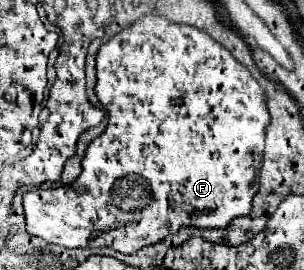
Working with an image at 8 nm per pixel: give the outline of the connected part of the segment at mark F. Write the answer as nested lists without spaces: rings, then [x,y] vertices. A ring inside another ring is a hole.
[[[143,16],[129,28],[121,30],[113,40],[105,42],[97,54],[97,86],[95,94],[103,108],[107,110],[109,124],[101,136],[97,136],[83,158],[79,178],[69,186],[57,188],[39,188],[31,190],[23,196],[23,210],[25,210],[25,226],[27,232],[39,236],[51,244],[61,244],[65,248],[95,248],[95,246],[109,246],[121,254],[135,254],[143,246],[151,246],[161,242],[167,234],[175,234],[181,226],[197,226],[197,228],[227,228],[227,224],[237,216],[247,216],[251,212],[251,200],[255,196],[253,182],[255,182],[255,168],[253,168],[253,152],[263,150],[265,142],[265,126],[269,124],[269,112],[265,106],[263,88],[251,76],[251,72],[239,64],[229,50],[225,50],[219,42],[215,42],[205,32],[187,26],[175,24],[161,16]]]

